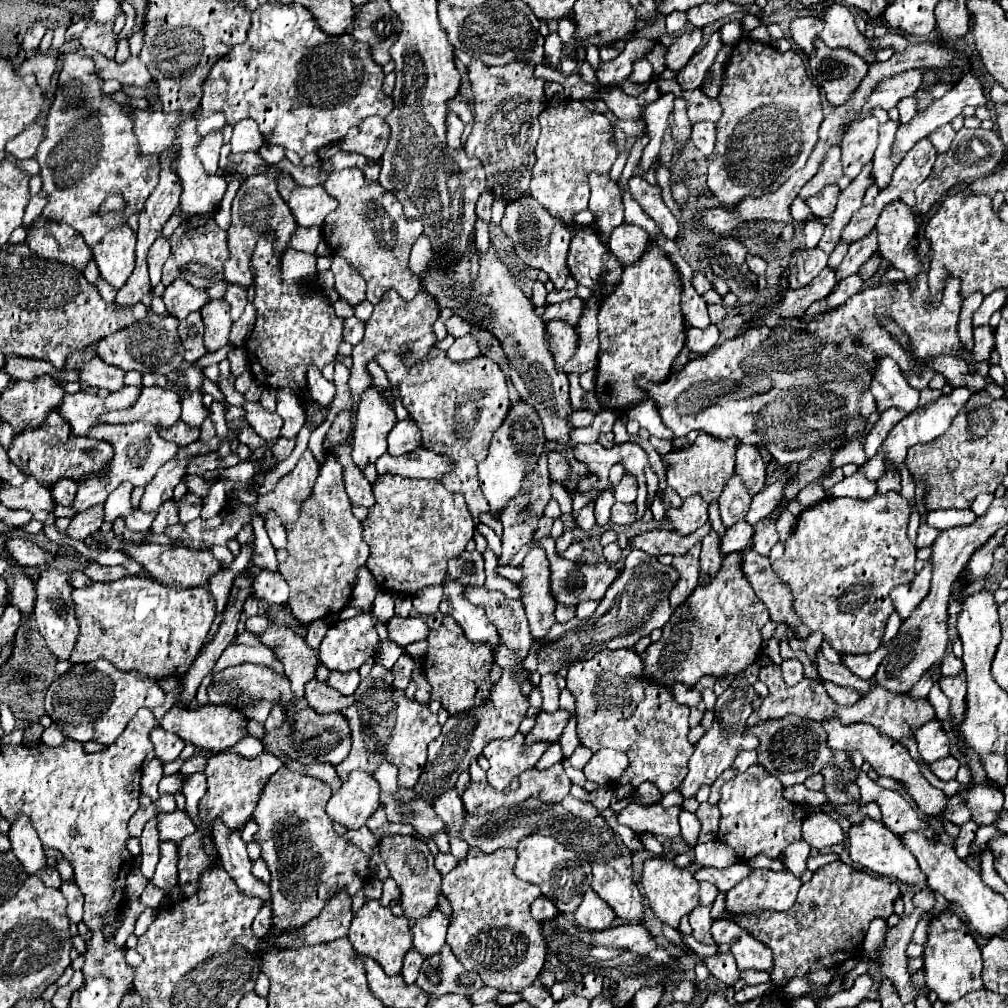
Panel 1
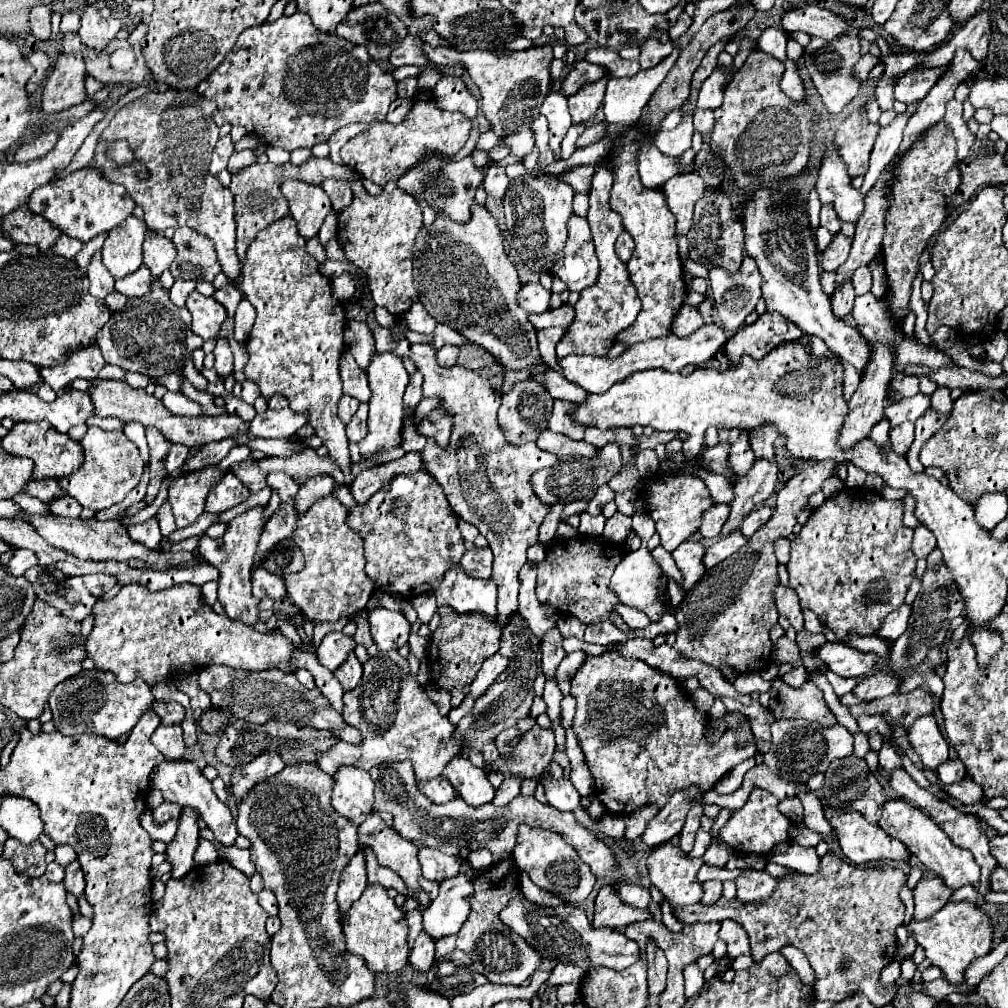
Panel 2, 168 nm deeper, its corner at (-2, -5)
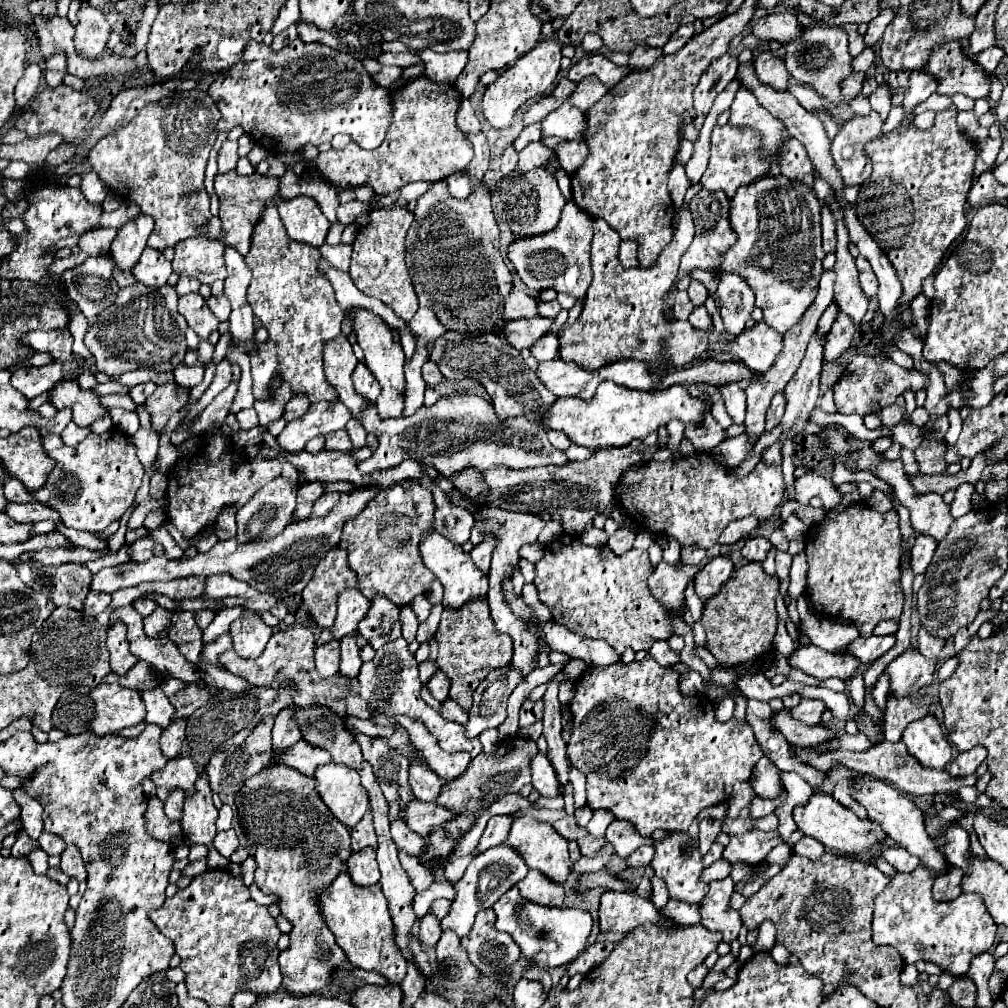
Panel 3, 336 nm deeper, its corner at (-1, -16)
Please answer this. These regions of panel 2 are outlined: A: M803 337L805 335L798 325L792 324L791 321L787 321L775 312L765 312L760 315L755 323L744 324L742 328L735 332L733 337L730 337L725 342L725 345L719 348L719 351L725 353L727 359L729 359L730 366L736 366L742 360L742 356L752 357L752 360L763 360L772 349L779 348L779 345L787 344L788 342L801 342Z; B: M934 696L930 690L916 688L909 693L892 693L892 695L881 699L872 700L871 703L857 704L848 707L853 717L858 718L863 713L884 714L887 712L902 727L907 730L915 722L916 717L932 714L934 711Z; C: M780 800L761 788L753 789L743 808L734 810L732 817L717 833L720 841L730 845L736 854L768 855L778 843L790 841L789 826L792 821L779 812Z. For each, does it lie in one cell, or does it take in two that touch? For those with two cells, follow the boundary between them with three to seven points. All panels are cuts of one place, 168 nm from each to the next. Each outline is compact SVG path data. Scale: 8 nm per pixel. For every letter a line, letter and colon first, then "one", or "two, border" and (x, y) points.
A: one
B: one
C: one

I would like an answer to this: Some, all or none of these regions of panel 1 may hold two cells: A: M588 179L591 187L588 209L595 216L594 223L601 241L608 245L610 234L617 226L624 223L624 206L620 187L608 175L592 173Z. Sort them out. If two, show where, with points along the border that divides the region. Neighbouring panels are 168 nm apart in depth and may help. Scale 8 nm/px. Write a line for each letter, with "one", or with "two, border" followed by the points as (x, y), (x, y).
A: one

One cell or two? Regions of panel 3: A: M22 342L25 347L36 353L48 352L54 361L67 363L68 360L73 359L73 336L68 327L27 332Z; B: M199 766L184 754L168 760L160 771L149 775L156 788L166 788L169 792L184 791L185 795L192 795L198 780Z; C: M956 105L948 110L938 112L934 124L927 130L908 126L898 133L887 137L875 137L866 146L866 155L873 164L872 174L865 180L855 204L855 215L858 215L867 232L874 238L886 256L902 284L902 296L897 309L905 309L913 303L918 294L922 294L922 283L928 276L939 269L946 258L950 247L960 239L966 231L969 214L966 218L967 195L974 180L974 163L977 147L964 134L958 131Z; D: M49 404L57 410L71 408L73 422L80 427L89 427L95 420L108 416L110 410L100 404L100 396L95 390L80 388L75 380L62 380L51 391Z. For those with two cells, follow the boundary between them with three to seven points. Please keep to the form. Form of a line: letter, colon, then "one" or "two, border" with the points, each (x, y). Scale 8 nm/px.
A: one
B: one
C: one
D: one

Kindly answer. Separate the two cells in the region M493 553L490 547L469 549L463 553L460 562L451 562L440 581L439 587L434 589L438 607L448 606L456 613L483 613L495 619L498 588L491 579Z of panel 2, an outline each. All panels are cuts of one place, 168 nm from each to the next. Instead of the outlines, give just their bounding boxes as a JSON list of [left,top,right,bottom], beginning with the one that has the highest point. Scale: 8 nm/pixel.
[[460,547,493,579],[434,562,498,619]]

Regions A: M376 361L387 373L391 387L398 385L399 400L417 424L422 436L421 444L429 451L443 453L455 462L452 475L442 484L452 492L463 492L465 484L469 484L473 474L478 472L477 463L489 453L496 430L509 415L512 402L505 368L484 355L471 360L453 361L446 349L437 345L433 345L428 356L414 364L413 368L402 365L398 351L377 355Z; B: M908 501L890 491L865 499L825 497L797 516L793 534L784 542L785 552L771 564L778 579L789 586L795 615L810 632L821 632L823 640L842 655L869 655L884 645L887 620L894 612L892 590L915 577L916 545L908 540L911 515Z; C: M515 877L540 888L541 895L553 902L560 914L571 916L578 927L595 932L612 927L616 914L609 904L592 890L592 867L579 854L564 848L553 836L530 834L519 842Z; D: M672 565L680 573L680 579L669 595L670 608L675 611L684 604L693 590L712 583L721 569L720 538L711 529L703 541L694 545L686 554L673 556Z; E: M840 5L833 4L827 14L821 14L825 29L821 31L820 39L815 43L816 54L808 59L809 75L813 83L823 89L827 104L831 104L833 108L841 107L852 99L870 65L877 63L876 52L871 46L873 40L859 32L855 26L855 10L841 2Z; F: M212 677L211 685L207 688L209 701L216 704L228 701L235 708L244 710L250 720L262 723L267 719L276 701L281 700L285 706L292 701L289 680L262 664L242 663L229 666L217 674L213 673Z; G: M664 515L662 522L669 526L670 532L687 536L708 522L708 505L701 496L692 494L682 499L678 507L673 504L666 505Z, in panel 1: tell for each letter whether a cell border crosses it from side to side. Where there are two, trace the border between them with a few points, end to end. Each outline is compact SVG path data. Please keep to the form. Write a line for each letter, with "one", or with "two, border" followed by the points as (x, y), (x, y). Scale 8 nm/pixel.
A: one
B: one
C: two, border (591, 889), (582, 896), (579, 905), (572, 915)
D: two, border (701, 543), (697, 565), (698, 585)
E: two, border (819, 39), (830, 47), (843, 47), (853, 51), (870, 64)
F: one
G: one

